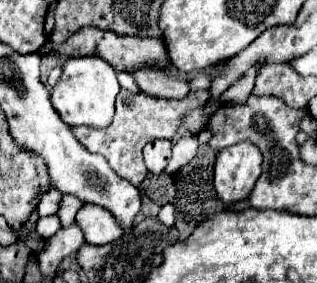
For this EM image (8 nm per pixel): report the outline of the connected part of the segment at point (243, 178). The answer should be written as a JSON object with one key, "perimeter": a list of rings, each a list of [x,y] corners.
{"perimeter":[[[237,142],[217,152],[215,190],[225,204],[245,200],[261,174],[261,152],[249,142]]]}

